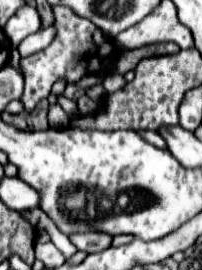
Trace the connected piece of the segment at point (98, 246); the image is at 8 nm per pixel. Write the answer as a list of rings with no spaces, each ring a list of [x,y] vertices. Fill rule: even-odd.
[[[86,232],[86,234],[72,234],[70,236],[70,242],[82,250],[82,252],[100,252],[100,250],[106,250],[112,242],[112,236],[110,234],[104,234],[104,232]]]

